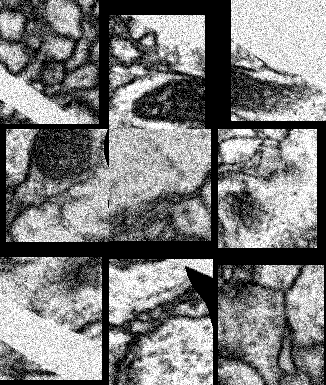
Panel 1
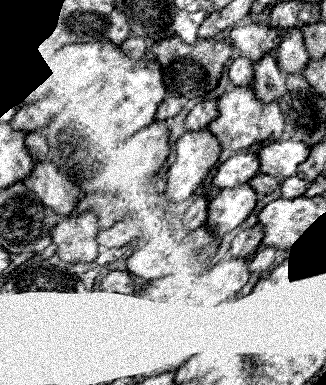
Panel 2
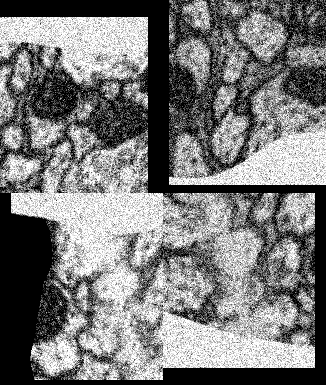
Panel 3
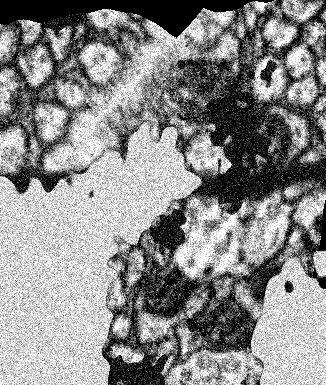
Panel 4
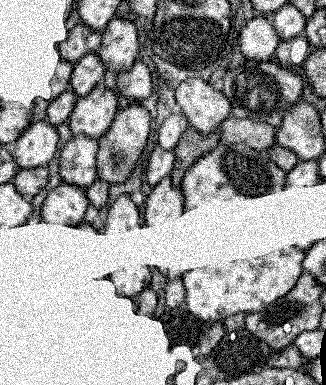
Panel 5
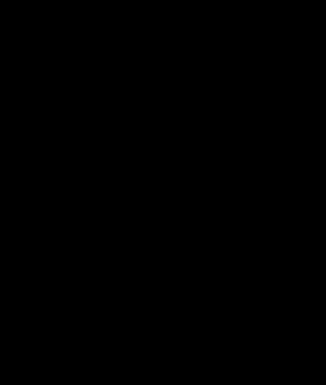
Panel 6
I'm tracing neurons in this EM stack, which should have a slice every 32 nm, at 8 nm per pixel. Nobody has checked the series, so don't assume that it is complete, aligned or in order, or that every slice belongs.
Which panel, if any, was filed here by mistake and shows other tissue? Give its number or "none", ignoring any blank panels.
1

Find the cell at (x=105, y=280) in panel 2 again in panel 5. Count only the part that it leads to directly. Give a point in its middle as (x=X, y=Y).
(x=137, y=83)

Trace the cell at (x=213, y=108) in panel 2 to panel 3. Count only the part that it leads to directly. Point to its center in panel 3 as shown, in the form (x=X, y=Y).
(x=23, y=66)

